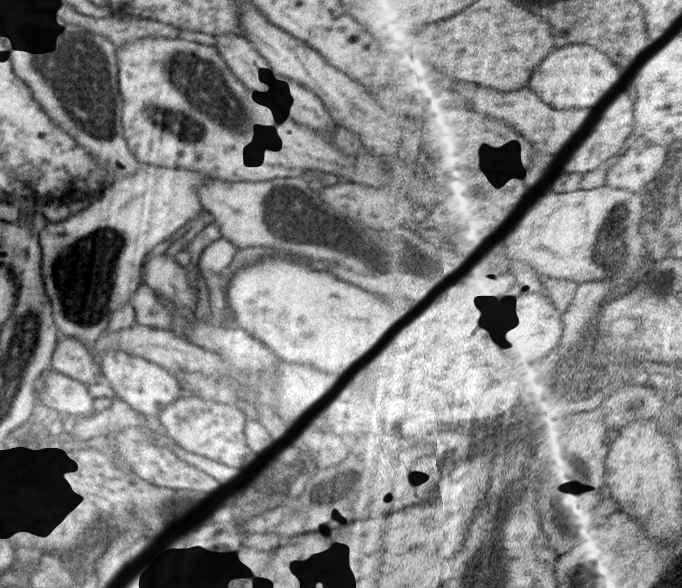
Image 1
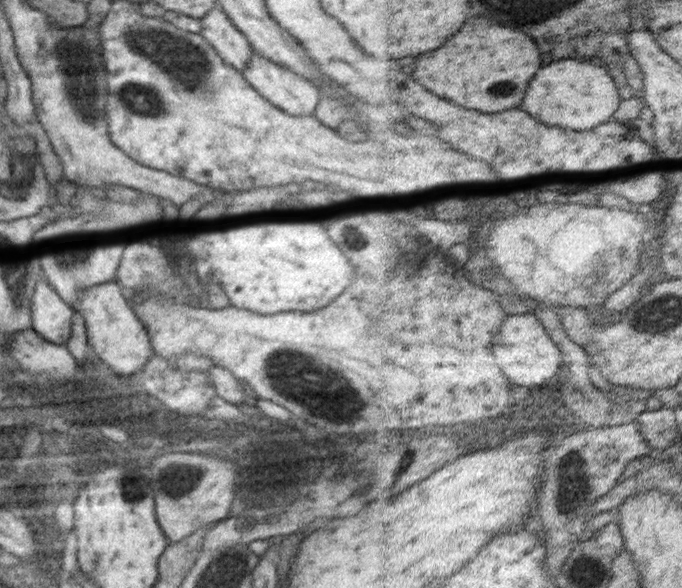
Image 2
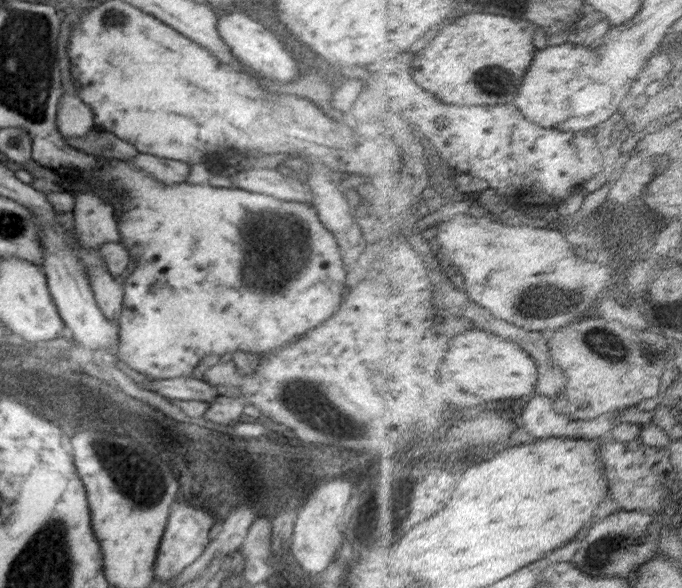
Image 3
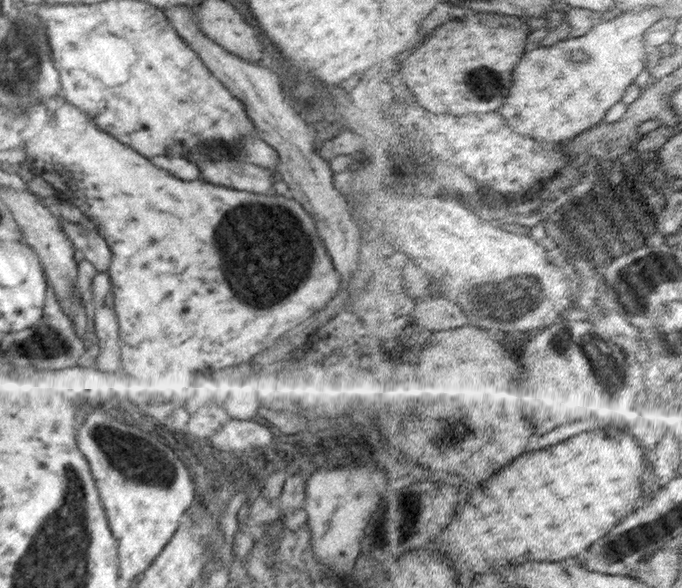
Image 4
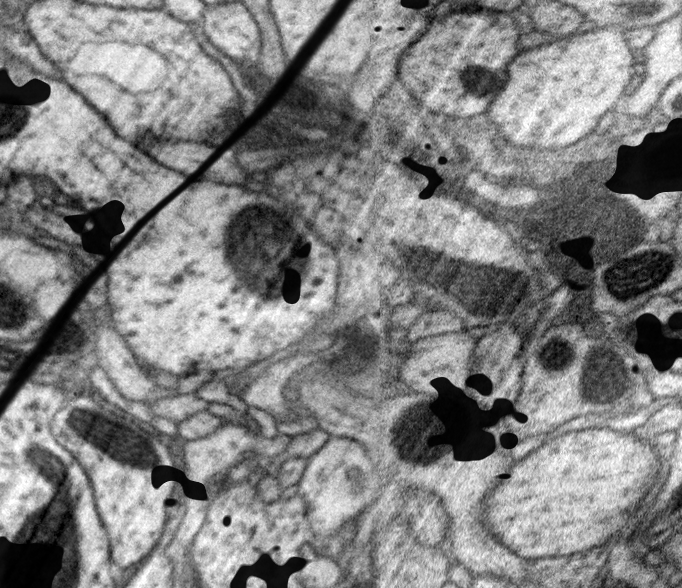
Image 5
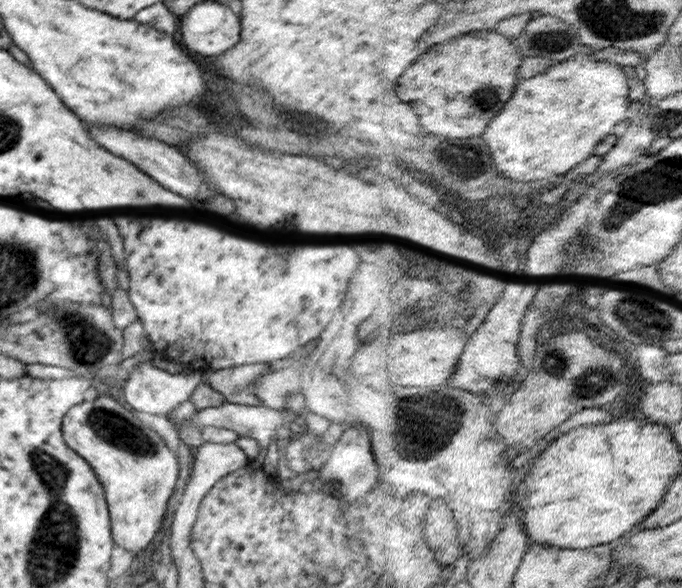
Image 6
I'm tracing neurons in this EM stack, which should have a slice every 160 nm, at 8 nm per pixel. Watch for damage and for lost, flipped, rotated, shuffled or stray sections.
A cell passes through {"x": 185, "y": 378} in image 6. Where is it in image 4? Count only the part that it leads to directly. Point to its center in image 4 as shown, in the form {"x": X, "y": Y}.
{"x": 105, "y": 323}

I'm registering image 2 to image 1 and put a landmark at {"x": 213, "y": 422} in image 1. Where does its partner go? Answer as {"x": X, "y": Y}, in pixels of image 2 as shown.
{"x": 195, "y": 378}

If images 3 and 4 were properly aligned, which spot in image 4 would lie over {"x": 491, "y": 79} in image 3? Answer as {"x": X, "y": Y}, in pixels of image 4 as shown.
{"x": 483, "y": 78}

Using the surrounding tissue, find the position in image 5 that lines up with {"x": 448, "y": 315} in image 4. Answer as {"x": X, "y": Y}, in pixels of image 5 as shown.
{"x": 452, "y": 313}

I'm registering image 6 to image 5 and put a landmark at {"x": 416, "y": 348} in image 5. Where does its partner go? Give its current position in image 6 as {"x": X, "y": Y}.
{"x": 421, "y": 334}

